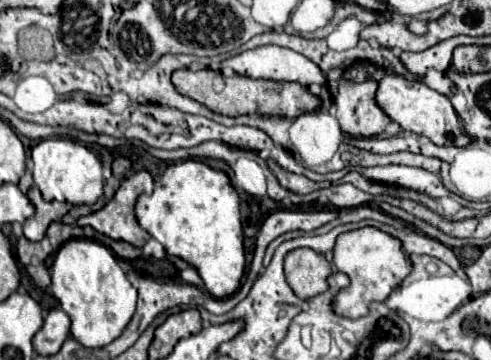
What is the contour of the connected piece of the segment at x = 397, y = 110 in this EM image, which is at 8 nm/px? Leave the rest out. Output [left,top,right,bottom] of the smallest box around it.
[376,74,474,146]

